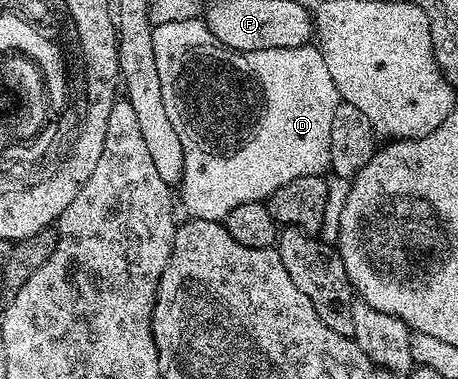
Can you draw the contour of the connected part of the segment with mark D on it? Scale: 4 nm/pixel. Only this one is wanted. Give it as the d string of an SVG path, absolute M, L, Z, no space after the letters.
M201 20L154 26L153 43L155 64L159 68L159 88L163 88L163 105L167 108L167 117L171 119L171 125L179 135L179 144L183 144L183 176L179 183L179 202L180 205L181 202L185 205L186 215L189 218L221 222L235 208L239 208L239 204L265 202L280 186L291 184L291 180L299 180L299 176L324 175L325 169L330 166L336 177L351 180L365 167L367 160L371 160L375 149L371 120L367 120L367 116L363 116L363 112L359 112L355 104L339 101L335 80L331 80L331 72L327 72L327 60L323 60L321 51L316 45L306 44L295 48L266 50L232 50L223 45Z

